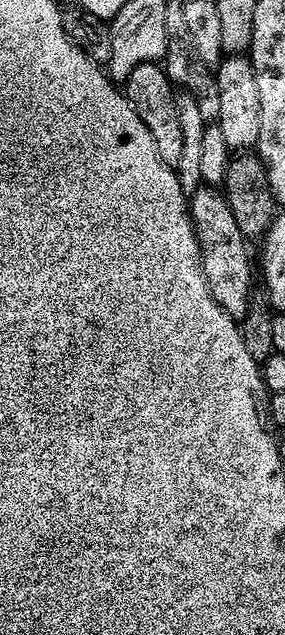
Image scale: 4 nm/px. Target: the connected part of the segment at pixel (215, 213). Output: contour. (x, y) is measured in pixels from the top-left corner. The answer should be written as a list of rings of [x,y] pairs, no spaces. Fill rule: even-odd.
[[[200,187],[190,194],[191,224],[199,241],[199,254],[203,264],[205,283],[217,303],[229,316],[241,319],[253,300],[251,294],[251,257],[247,254],[248,238],[243,236],[237,219],[229,207],[226,196],[218,188]]]

